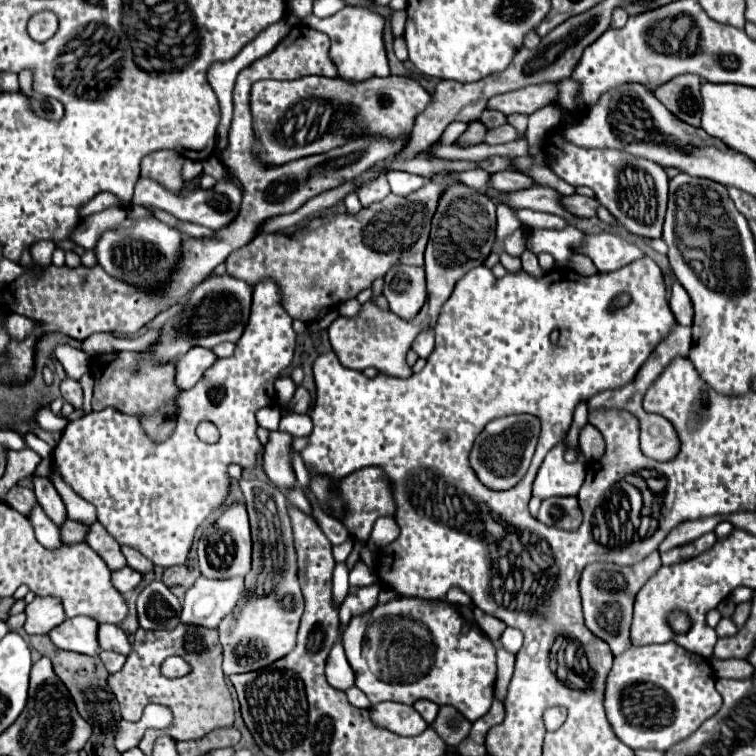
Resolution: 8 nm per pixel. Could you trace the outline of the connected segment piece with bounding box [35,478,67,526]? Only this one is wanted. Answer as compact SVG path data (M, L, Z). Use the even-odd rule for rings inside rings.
M35 478L35 496L39 506L45 510L45 514L53 520L53 524L61 526L63 520L67 520L67 510L61 500L61 496L55 492L49 478Z

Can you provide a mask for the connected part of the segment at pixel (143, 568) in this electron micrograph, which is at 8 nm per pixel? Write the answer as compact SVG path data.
M123 546L123 548L121 548L121 552L125 554L127 564L129 564L133 570L137 570L137 572L141 572L141 574L147 574L147 572L151 572L151 570L153 570L151 560L147 560L147 558L145 558L143 554L139 554L137 550Z

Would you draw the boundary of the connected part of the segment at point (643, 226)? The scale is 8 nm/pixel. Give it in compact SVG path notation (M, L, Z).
M565 140L545 142L543 152L553 156L551 170L571 186L589 186L599 204L605 206L629 232L643 238L661 238L669 178L659 164L635 158L619 150L589 150L573 146Z

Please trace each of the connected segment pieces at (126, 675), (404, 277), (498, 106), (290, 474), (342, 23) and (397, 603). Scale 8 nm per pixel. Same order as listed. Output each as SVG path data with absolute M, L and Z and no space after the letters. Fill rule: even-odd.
M179 624L173 630L139 628L125 666L117 674L111 674L107 684L119 700L121 716L127 722L139 722L143 708L151 702L169 706L173 710L173 724L163 730L163 734L177 742L199 740L215 728L233 726L233 700L221 670L221 644L217 630L193 624ZM167 656L181 656L191 666L191 672L173 680L163 678L159 666Z
M395 266L387 272L385 276L385 288L383 288L383 296L389 300L389 308L393 314L397 314L403 320L413 320L421 306L425 304L425 270L423 268L415 268L415 266Z
M553 82L535 84L535 86L527 86L527 88L519 88L513 92L493 96L487 102L487 110L499 110L505 116L517 114L517 112L533 114L535 110L555 102L555 98L557 98L557 88Z
M275 430L269 434L269 442L263 454L265 474L281 490L291 490L297 486L297 478L291 466L291 442L293 442L293 436L287 436L287 432Z
M345 6L337 14L323 20L317 16L309 16L305 24L325 32L331 38L331 60L335 62L341 78L367 80L371 76L389 76L389 62L383 40L385 18L375 8Z
M393 600L377 604L369 614L365 614L365 620L367 626L349 626L343 630L343 646L355 672L355 686L365 692L371 704L385 700L413 704L419 698L427 698L439 706L453 704L471 722L489 712L495 684L495 646L483 638L455 606L425 604L423 600ZM375 622L391 622L383 638L379 638L379 642L387 642L387 660L391 660L389 680L381 680L373 674L361 656L365 632Z

